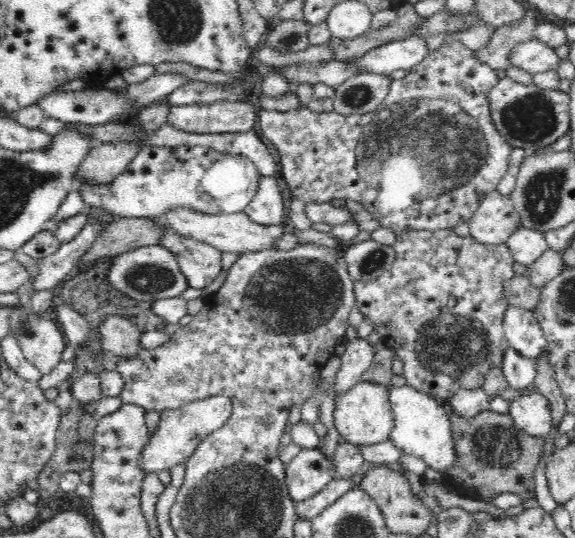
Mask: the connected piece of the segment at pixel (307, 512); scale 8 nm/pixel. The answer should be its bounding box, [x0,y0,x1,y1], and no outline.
[295,477,356,520]

